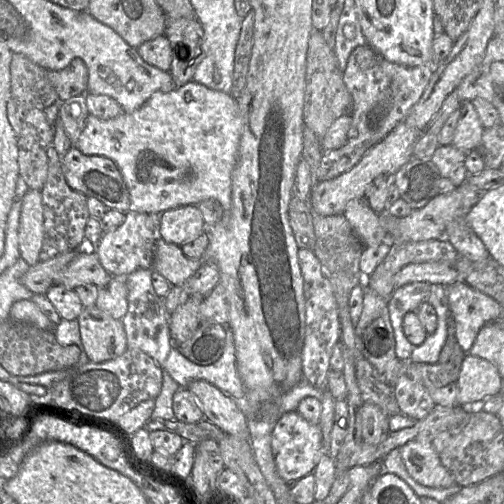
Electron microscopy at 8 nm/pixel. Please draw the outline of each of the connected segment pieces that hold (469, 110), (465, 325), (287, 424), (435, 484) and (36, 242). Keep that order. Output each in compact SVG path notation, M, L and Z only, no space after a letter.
M462 101L459 111L452 146L464 152L480 148L484 128L472 102Z
M462 280L447 289L457 341L463 351L469 353L480 329L500 315L502 306Z
M297 411L281 414L271 433L271 449L278 475L290 483L313 473L323 454L323 440L318 424L312 424Z
M409 441L399 450L406 471L419 484L432 488L447 488L455 484L432 442Z
M30 189L23 197L19 222L19 250L29 266L39 262L44 238L42 193Z

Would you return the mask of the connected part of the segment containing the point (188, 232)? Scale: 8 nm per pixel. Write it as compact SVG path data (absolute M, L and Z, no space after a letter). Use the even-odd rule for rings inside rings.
M197 205L166 210L161 215L158 237L181 246L203 233L204 219Z

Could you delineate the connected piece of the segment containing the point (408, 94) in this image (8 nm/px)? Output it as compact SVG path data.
M369 44L355 48L343 72L343 81L353 100L348 140L344 146L323 153L318 181L331 180L351 170L368 151L384 140L422 97L432 73L430 67L392 63Z

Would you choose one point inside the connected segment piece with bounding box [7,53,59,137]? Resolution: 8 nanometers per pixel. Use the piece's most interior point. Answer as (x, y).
(30, 88)

